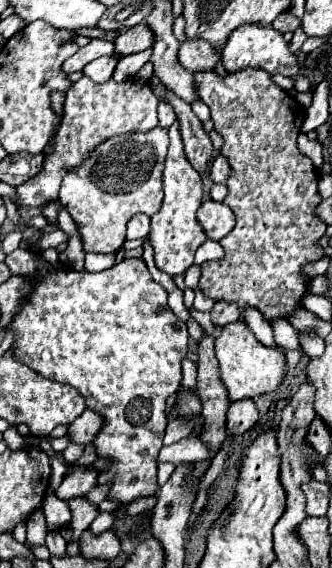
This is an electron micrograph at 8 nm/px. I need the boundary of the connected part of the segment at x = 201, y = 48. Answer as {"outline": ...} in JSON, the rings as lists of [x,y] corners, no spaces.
{"outline":[[[185,40],[179,48],[179,64],[189,72],[213,72],[217,62],[221,62],[221,54],[217,54],[209,44],[193,44],[193,40]]]}

